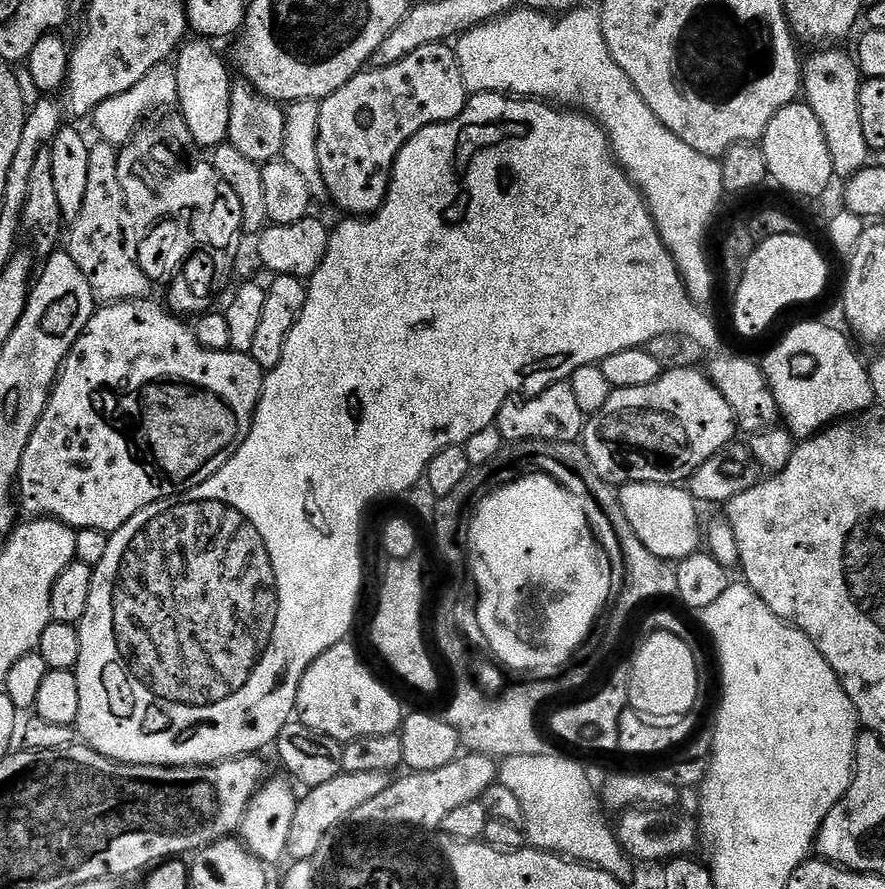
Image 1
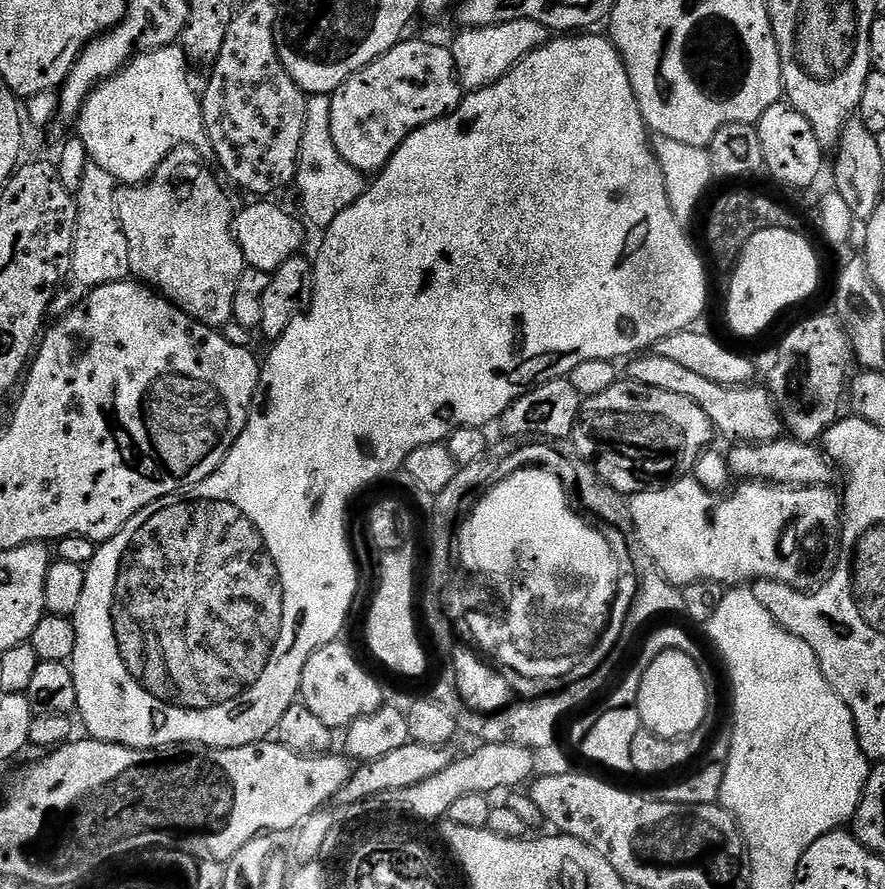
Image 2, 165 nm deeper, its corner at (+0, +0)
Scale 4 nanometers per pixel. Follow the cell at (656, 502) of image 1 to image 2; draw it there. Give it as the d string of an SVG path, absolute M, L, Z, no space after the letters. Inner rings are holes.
M681 478L663 488L635 493L628 500L628 509L634 518L635 539L648 555L645 557L677 586L700 580L725 586L776 580L791 588L811 589L806 540L810 534L837 527L842 516L841 497L828 486L794 488L763 482L740 482L735 486L736 493L728 496L707 492L698 481Z

